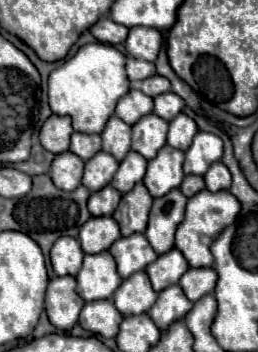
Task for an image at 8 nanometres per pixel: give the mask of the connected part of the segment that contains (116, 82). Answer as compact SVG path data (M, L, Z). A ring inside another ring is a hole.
M85 44L79 52L49 74L49 106L57 116L71 116L73 128L85 134L101 134L113 116L119 98L129 92L125 56L111 44Z

